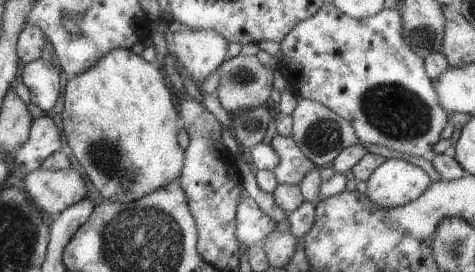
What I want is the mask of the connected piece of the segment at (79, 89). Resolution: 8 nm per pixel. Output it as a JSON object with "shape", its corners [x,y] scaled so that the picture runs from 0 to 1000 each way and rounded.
{"shape":[[[248,176],[229,188],[225,202],[217,202],[183,261],[154,276],[143,294],[137,349],[133,353],[137,390],[133,404],[133,489],[137,489],[137,511],[141,511],[141,529],[149,544],[154,570],[175,607],[175,629],[183,636],[183,651],[196,669],[196,680],[221,735],[274,746],[276,739],[284,739],[284,732],[297,732],[301,717],[309,717],[318,702],[331,702],[331,695],[347,688],[352,673],[360,673],[364,658],[381,643],[381,621],[385,621],[385,607],[389,603],[389,551],[381,544],[371,504],[379,482],[373,474],[373,441],[379,419],[375,415],[368,371],[364,371],[364,342],[356,335],[356,320],[347,305],[343,261],[328,235],[305,224],[297,202],[280,195],[276,180]]]}

